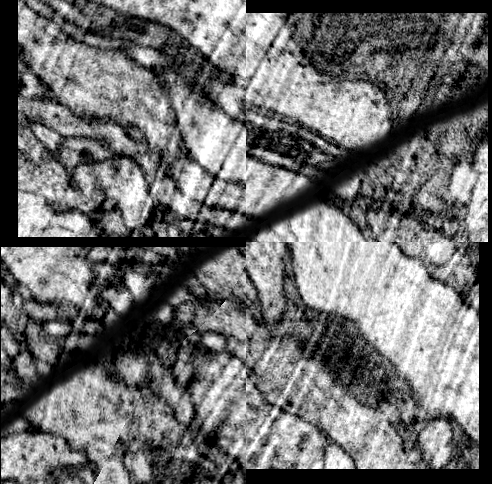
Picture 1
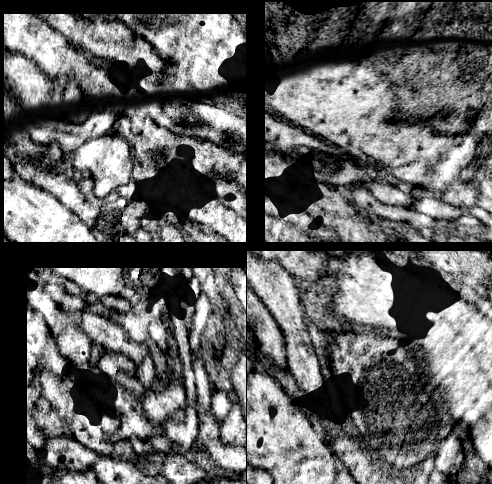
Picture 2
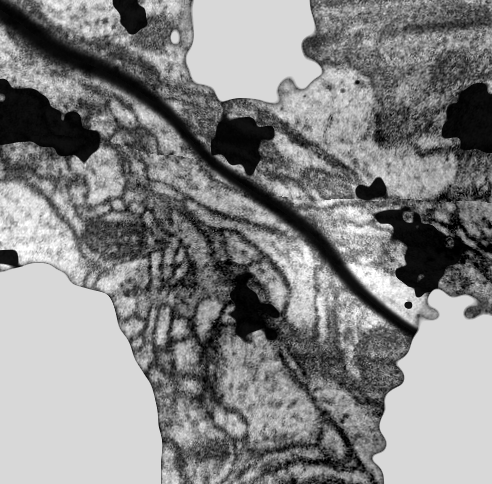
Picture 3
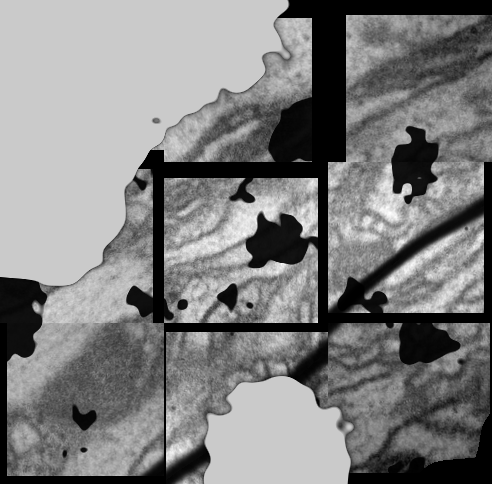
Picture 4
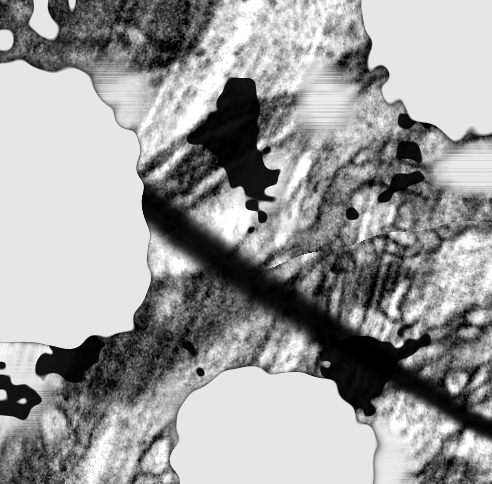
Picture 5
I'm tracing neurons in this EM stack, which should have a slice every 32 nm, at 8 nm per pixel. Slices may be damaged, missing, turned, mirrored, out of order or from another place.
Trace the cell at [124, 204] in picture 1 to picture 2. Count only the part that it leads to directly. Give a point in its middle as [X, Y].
[107, 158]

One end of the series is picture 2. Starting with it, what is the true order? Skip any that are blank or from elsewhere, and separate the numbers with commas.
2, 3, 4, 5, 1

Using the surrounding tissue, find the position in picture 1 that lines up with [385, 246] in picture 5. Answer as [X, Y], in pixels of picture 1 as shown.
[156, 228]

